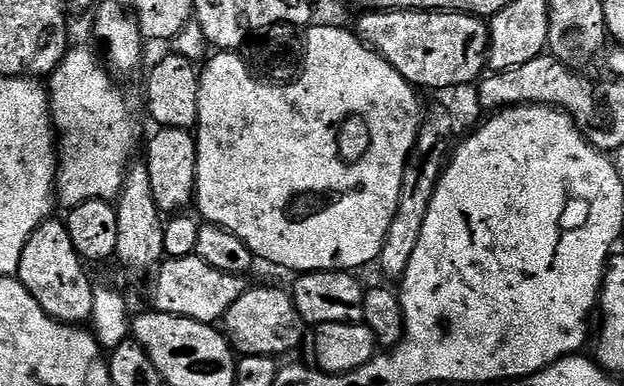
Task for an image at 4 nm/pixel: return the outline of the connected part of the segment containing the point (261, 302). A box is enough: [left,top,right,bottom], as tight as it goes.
[223,286,307,358]

